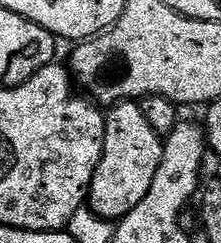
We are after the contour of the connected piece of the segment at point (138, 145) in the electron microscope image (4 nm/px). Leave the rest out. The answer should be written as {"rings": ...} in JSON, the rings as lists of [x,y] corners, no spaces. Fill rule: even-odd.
{"rings":[[[136,100],[118,101],[105,118],[101,158],[93,169],[87,190],[87,205],[106,219],[120,219],[145,197],[161,157],[162,138],[147,123]]]}

